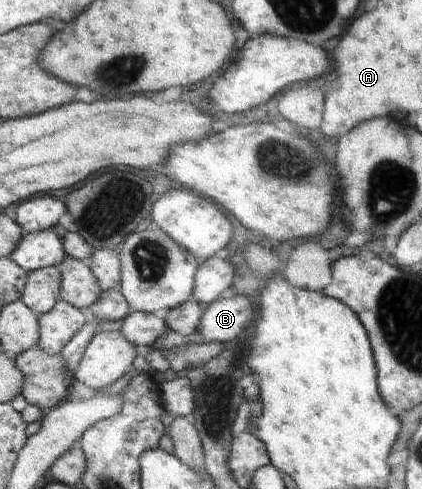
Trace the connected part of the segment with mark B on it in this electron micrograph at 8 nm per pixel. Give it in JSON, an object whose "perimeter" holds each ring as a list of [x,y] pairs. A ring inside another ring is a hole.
{"perimeter":[[[244,295],[229,299],[216,298],[204,308],[195,339],[228,346],[244,335],[250,317],[252,317],[252,305]]]}

